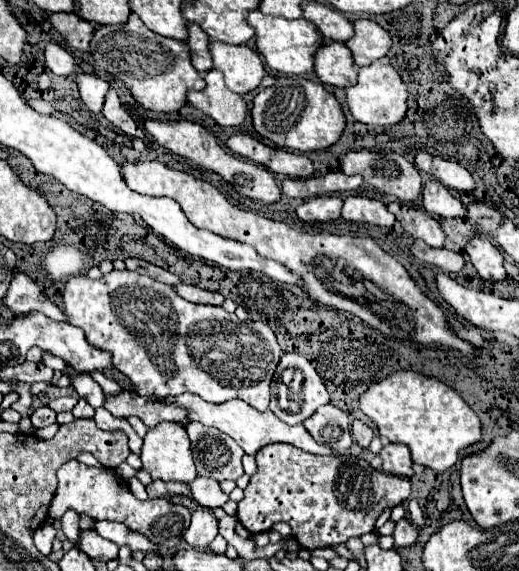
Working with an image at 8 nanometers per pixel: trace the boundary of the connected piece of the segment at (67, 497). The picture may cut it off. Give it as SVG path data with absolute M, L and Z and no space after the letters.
M69 461L57 471L57 491L49 507L49 517L51 519L61 519L67 509L77 511L79 515L85 513L93 521L119 521L127 525L131 531L137 531L145 535L151 543L163 547L163 549L173 549L179 545L183 539L183 533L189 525L191 511L183 505L171 503L167 499L147 499L139 501L135 495L129 491L129 485L125 479L121 479L115 469L103 469L103 467L89 467L79 461Z

